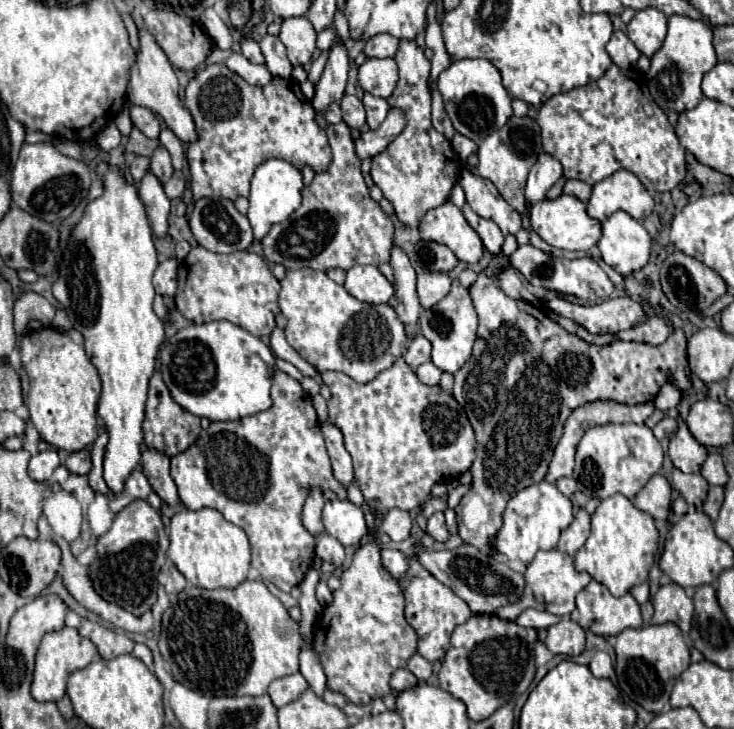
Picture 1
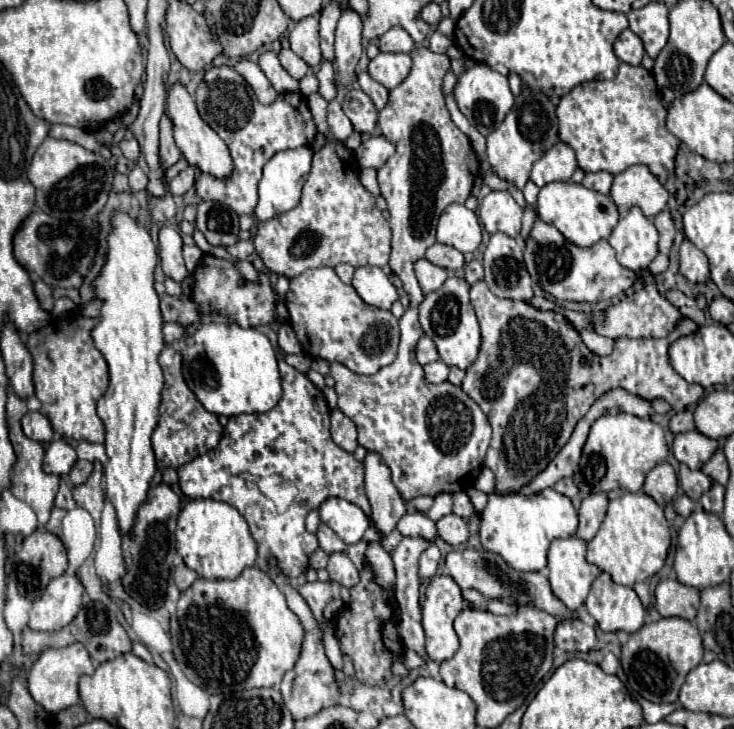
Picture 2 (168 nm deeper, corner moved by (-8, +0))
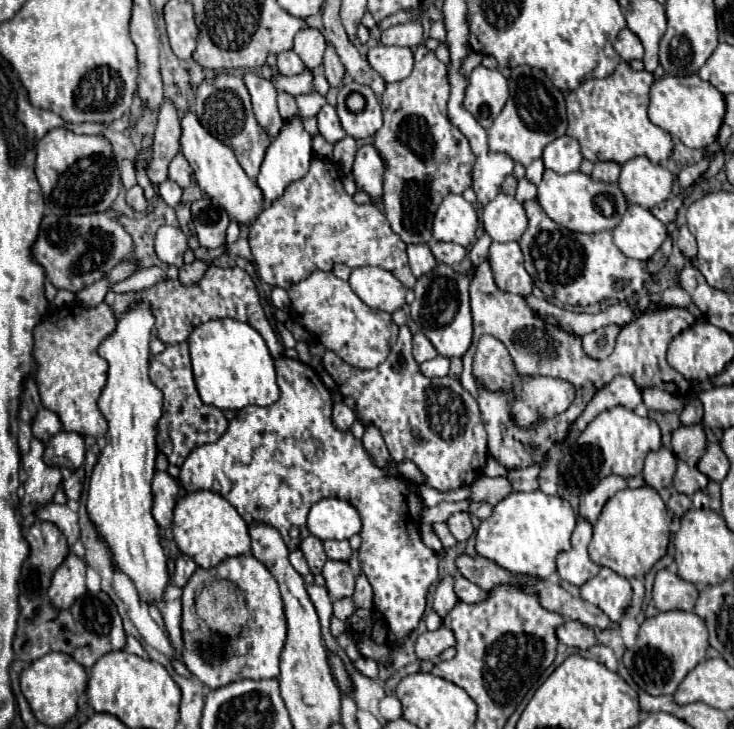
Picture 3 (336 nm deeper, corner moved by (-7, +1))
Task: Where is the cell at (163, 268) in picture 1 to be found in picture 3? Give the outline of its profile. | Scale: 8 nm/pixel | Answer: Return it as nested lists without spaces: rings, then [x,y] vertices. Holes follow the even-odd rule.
[[[161,226],[155,238],[155,252],[161,262],[183,266],[183,252],[187,250],[187,236],[181,228],[175,226]]]

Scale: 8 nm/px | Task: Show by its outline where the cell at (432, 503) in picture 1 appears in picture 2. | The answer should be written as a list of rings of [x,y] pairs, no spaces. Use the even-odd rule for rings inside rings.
[[[460,491],[452,493],[452,511],[464,519],[468,519],[472,515],[474,509],[472,509],[472,503],[466,493],[460,493]]]

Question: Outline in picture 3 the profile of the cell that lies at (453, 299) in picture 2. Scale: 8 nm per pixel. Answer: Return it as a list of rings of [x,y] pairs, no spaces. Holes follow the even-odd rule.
[[[437,264],[431,272],[417,278],[413,288],[415,300],[411,304],[411,318],[431,340],[435,350],[445,358],[461,358],[471,344],[471,310],[469,310],[469,278],[455,272],[447,264]]]

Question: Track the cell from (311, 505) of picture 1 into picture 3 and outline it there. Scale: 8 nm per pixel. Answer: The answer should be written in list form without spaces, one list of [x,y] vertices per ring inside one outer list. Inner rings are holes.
[[[327,540],[323,542],[325,546],[325,554],[331,558],[331,560],[341,560],[341,562],[347,562],[353,554],[351,546],[349,546],[349,540]]]

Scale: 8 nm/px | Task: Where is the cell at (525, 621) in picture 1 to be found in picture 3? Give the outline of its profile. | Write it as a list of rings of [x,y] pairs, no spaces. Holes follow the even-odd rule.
[[[457,574],[455,576],[455,586],[453,586],[457,598],[461,602],[481,602],[483,598],[487,598],[485,590],[479,590],[479,586],[475,586],[473,582],[469,582],[465,576]]]

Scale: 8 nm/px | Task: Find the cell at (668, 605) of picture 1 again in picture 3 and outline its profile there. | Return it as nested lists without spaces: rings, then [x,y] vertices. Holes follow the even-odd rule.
[[[659,570],[653,584],[653,604],[659,612],[693,610],[697,602],[695,584],[679,578],[669,570]]]

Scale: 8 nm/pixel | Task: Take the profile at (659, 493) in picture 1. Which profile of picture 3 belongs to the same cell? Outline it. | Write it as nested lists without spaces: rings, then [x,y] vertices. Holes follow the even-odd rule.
[[[661,446],[657,452],[649,452],[643,468],[643,478],[647,486],[655,490],[671,486],[671,478],[675,476],[675,464],[677,464],[677,458],[665,446]]]

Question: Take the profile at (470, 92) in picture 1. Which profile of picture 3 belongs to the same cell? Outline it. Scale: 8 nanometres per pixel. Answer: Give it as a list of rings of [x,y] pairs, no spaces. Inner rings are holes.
[[[477,66],[469,76],[463,106],[483,128],[491,128],[491,122],[499,116],[507,102],[507,94],[507,78],[503,78],[499,70]]]

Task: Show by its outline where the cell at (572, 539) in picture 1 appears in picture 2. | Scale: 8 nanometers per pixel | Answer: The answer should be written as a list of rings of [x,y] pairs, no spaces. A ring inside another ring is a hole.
[[[590,495],[582,501],[580,505],[580,525],[576,529],[576,537],[580,537],[582,541],[592,541],[594,535],[598,533],[604,515],[606,515],[606,507],[608,507],[608,497],[606,495]]]

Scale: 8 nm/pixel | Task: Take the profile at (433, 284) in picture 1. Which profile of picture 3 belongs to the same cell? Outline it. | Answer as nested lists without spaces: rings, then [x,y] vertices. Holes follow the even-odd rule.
[[[409,244],[407,256],[409,256],[409,266],[415,278],[419,278],[419,274],[427,274],[427,270],[433,270],[437,264],[427,244]]]

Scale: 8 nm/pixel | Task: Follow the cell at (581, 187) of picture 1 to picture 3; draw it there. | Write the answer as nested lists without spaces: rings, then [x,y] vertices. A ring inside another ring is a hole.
[[[595,162],[591,176],[599,182],[617,182],[619,172],[621,172],[621,166],[617,162]]]

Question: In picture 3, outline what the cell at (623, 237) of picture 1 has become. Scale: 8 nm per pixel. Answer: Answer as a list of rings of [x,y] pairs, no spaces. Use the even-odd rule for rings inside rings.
[[[631,204],[619,226],[613,230],[613,240],[617,248],[625,256],[635,260],[649,260],[659,250],[665,238],[665,224],[655,218],[651,210],[645,210],[639,204]]]

